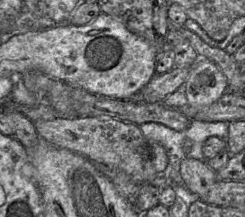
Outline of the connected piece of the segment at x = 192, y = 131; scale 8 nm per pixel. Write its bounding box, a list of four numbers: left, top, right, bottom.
[139,119,228,186]

